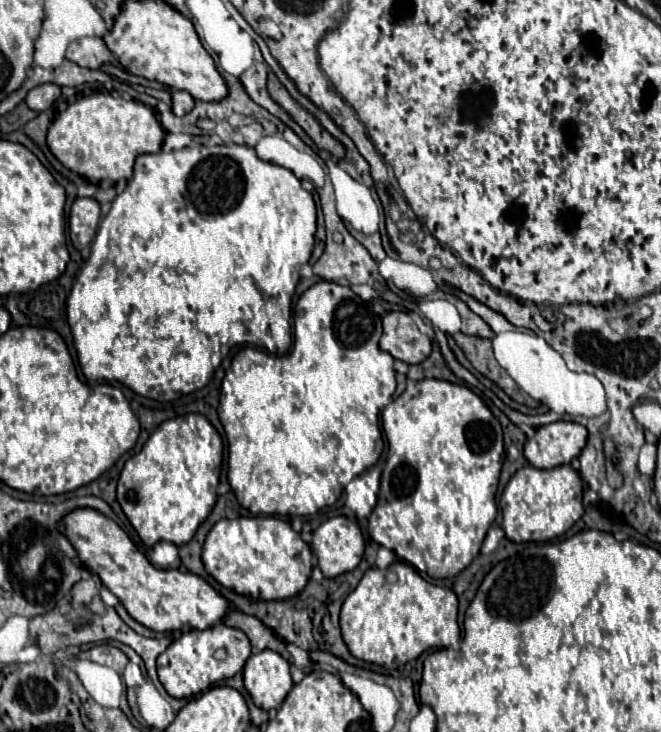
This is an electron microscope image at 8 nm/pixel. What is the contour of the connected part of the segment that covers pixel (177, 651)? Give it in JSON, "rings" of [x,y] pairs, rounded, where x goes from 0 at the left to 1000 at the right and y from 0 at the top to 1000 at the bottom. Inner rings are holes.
{"rings":[[[336,851],[321,857],[321,859],[312,859],[312,862],[293,859],[287,865],[278,865],[272,873],[260,876],[257,884],[242,895],[239,925],[242,925],[248,941],[254,944],[257,952],[266,952],[266,955],[293,952],[293,949],[309,947],[312,941],[318,941],[330,930],[354,925],[360,917],[366,917],[378,892],[381,892],[378,876],[363,859],[351,859],[351,857],[336,854]],[[333,884],[342,887],[339,903],[324,900],[324,889]]]}

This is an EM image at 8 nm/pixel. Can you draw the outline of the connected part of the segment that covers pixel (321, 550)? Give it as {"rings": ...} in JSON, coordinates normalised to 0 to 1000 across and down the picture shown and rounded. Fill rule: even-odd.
{"rings":[[[526,706],[496,709],[475,725],[472,755],[487,786],[496,791],[533,780],[551,758],[545,720]]]}

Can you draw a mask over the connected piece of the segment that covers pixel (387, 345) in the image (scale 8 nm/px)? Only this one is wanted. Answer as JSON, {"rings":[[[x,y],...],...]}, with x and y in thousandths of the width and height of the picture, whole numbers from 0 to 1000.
{"rings":[[[593,425],[581,433],[581,458],[575,463],[575,477],[587,480],[596,490],[611,496],[638,496],[651,480],[651,463],[635,455],[626,436],[611,425]]]}

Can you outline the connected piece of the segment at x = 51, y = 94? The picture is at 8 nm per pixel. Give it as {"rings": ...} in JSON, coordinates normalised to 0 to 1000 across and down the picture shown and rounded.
{"rings":[[[67,113],[67,116],[57,116],[48,124],[42,124],[39,143],[48,152],[57,152],[61,154],[61,152],[79,146],[88,133],[91,133],[91,119],[82,116],[82,113]]]}

